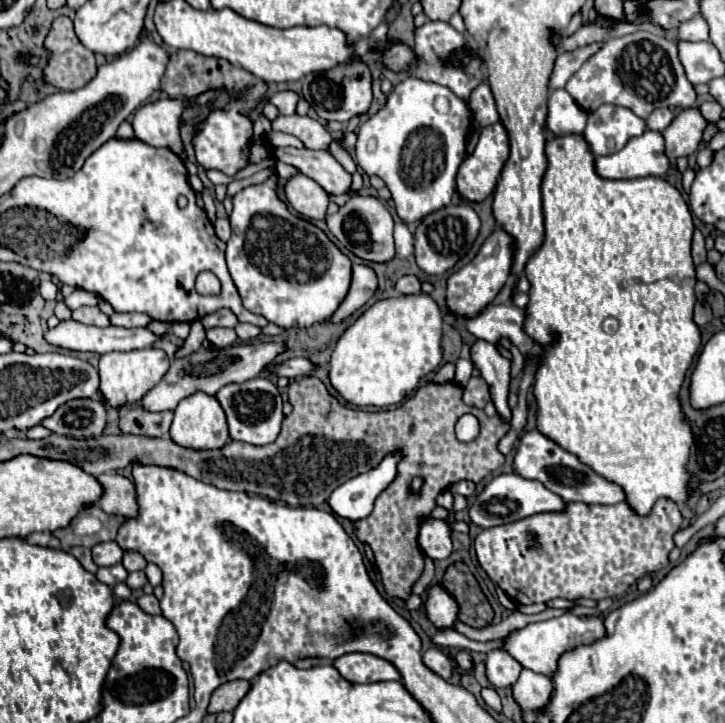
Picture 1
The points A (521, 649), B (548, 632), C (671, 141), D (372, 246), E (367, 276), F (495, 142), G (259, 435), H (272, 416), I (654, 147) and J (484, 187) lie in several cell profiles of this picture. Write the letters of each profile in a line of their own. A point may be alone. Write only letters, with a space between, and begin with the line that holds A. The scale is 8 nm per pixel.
A B
C
D
E
F J
G H
I

